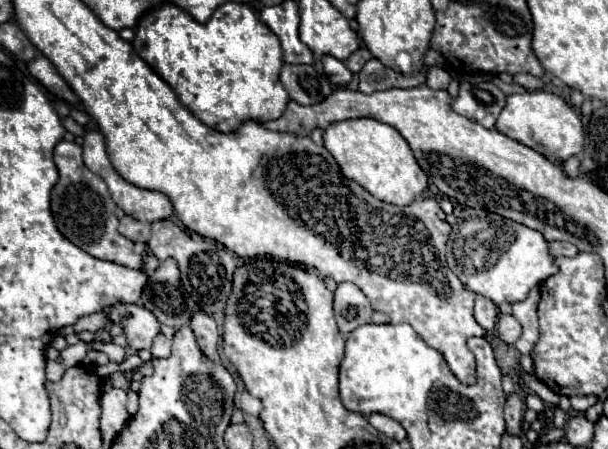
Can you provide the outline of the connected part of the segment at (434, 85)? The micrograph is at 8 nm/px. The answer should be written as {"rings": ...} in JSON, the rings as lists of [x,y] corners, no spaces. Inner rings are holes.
{"rings":[[[429,67],[427,69],[427,85],[431,89],[447,89],[449,81],[451,81],[451,77],[445,69],[441,69],[441,67]]]}

